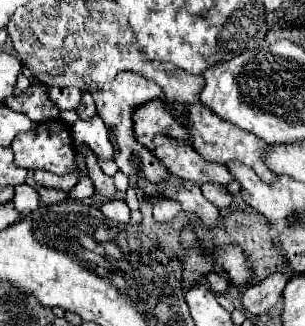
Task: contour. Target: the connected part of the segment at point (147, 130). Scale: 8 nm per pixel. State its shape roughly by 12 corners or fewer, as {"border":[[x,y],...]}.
{"border":[[148,101],[134,109],[134,137],[152,147],[152,137],[188,141],[182,121],[166,103]]}

